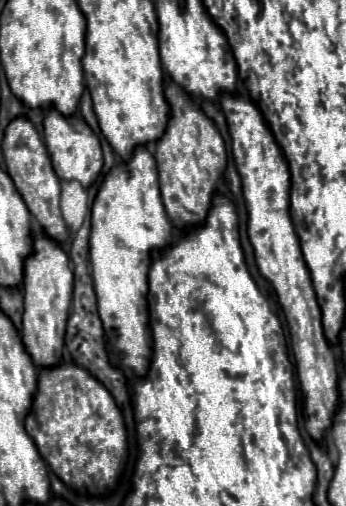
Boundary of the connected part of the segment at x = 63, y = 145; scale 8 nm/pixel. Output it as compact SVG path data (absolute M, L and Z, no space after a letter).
M48 111L44 119L44 141L54 165L56 175L62 181L78 181L84 189L88 189L102 171L102 149L94 131L84 123L82 117L62 117L58 111Z

